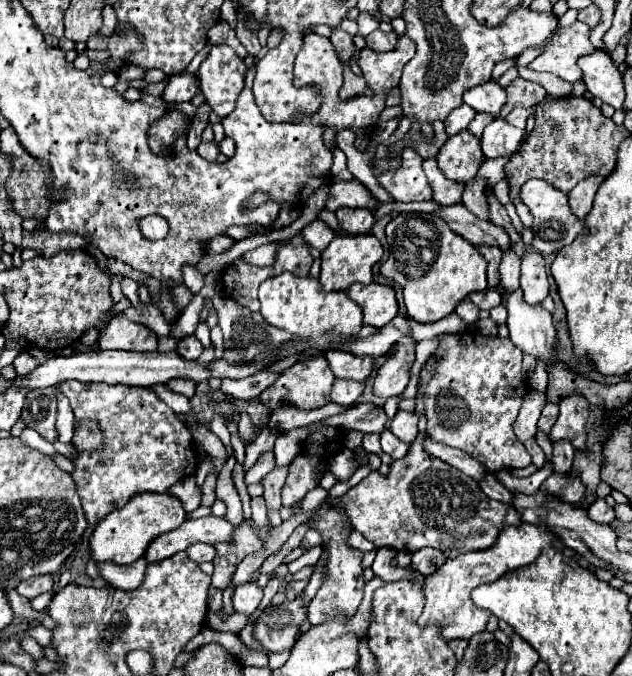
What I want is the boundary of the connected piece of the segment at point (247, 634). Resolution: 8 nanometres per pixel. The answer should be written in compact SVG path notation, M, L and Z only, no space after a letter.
M248 619L245 627L240 631L240 638L243 642L254 650L267 650L253 637L253 622Z

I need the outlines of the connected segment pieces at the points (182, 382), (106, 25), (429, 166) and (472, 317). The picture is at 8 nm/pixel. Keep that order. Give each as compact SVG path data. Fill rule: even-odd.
M178 378L178 380L173 380L167 384L167 388L171 388L173 392L181 393L189 398L193 398L196 393L197 383L188 378Z
M107 4L105 6L105 10L103 10L103 26L101 26L101 34L103 36L109 36L111 32L113 32L113 28L117 26L117 16L115 16L115 10L113 10L113 6L111 4Z
M425 158L423 170L425 170L425 176L429 178L431 188L433 188L433 200L435 202L439 202L443 206L451 206L451 204L461 202L461 194L463 194L465 186L445 178L445 174L441 174L435 158Z
M467 298L465 302L461 302L461 306L457 306L455 314L461 316L461 318L463 318L465 322L469 322L469 324L473 324L473 322L479 320L479 308L477 308L469 298Z

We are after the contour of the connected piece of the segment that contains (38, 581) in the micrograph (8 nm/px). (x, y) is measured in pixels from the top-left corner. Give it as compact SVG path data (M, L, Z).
M45 574L45 576L33 576L33 578L27 578L25 582L19 582L17 592L25 598L33 598L41 592L49 592L51 588L53 588L53 578Z

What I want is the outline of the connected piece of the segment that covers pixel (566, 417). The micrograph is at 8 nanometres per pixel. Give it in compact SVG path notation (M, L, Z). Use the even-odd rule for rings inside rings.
M571 394L559 404L559 418L551 428L549 440L569 440L577 450L585 450L585 424L589 420L589 402L581 394Z

